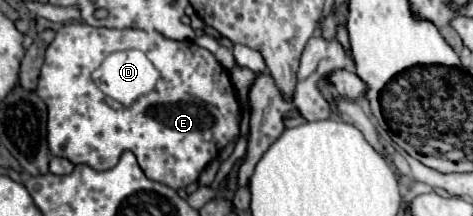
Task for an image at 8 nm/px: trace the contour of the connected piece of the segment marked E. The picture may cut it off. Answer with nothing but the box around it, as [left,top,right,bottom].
[37,23,241,189]

